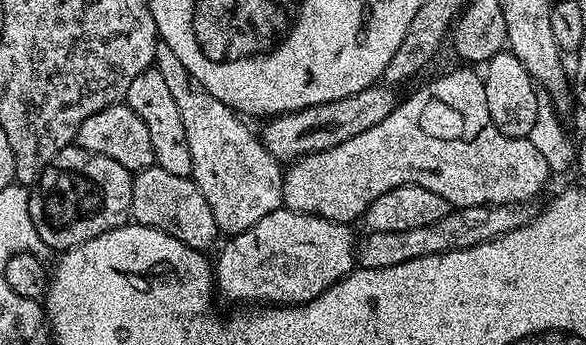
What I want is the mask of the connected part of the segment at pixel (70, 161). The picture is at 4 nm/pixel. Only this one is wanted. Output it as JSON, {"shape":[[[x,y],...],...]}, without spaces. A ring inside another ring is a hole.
{"shape":[[[77,147],[60,151],[60,155],[56,155],[56,159],[52,159],[52,163],[42,172],[38,184],[30,189],[32,223],[40,235],[43,246],[47,250],[58,249],[57,251],[74,249],[77,245],[88,243],[108,231],[127,224],[133,214],[133,187],[134,173],[125,169],[116,159]]]}

